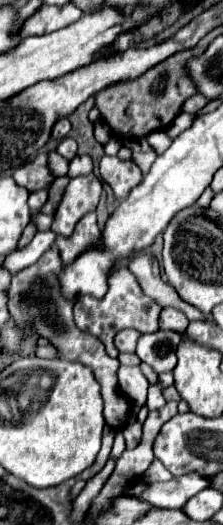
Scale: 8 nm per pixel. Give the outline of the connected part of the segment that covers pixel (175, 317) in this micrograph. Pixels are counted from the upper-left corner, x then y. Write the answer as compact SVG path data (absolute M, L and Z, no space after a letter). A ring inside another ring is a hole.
M163 308L161 316L159 316L159 324L161 324L161 330L175 330L175 332L183 334L189 320L185 318L185 314L181 314L175 308Z

